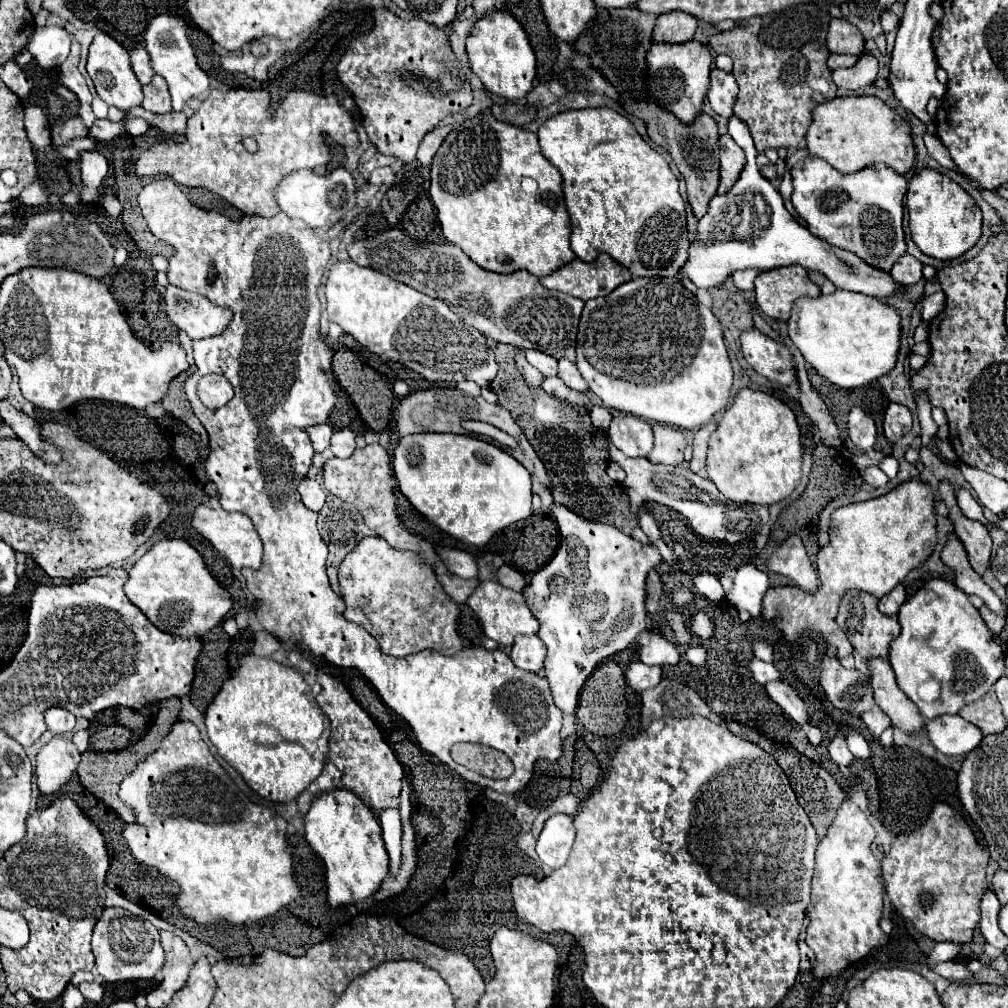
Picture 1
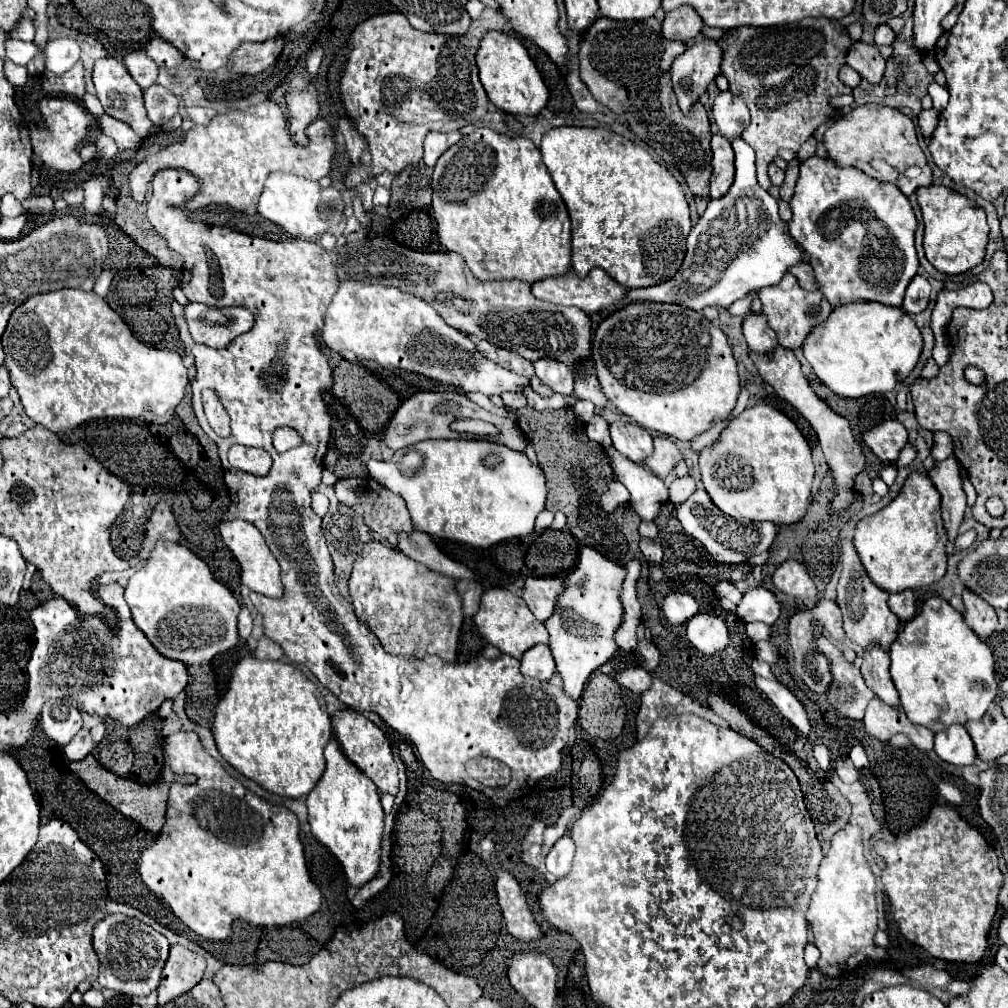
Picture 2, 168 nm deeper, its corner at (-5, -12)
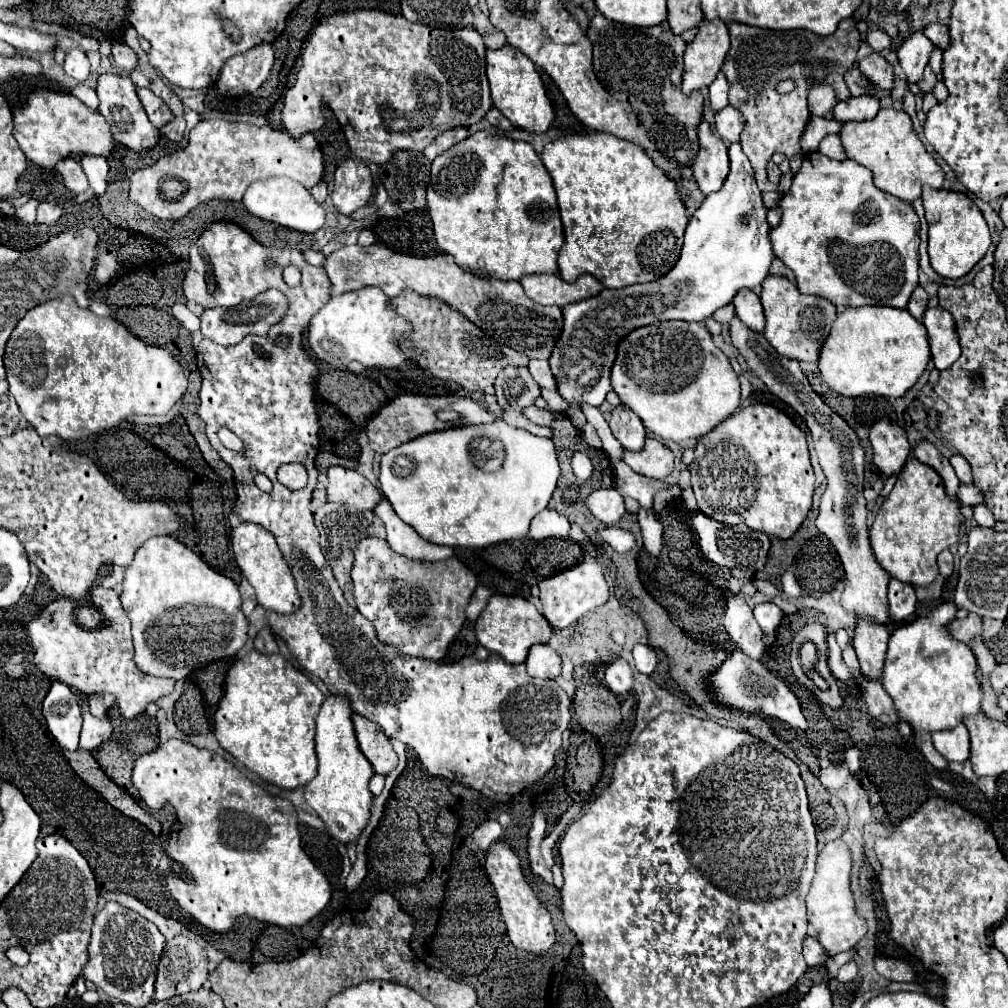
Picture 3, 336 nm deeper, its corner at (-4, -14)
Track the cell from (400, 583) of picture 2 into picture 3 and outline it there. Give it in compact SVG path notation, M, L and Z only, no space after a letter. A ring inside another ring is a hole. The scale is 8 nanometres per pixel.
M366 538L354 550L354 600L356 610L368 618L382 642L396 646L406 656L434 662L447 656L448 646L466 622L466 606L476 588L476 576L458 558L442 562L416 562L396 554L386 540Z

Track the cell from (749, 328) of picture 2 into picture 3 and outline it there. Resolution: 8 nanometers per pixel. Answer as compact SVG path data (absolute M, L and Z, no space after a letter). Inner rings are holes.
M742 290L740 294L736 294L734 306L736 306L736 316L738 316L750 330L756 330L758 334L764 332L766 318L764 318L764 312L762 312L760 298L756 296L754 290Z

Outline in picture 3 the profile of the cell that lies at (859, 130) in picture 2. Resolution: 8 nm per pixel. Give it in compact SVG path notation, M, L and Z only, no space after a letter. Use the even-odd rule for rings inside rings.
M888 108L888 110L880 110L872 120L844 122L840 128L840 140L846 156L866 166L872 172L874 184L880 190L890 192L904 202L912 202L920 198L924 184L932 188L940 188L944 182L942 168L926 152L926 148L922 146L922 142L918 140L912 128L910 116L902 110Z

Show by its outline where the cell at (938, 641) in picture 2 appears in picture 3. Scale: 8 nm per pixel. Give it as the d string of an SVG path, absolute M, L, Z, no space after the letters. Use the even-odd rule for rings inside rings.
M946 602L928 616L896 628L888 642L882 686L894 698L900 718L916 730L948 730L958 726L962 718L980 712L982 686L976 676L976 656L968 644L958 642L948 632L954 614L954 602Z

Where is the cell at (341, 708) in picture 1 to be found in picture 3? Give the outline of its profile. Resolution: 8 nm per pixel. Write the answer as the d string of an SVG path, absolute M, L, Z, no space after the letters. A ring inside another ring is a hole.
M354 714L352 722L354 722L358 746L362 754L368 758L368 762L372 764L374 772L380 776L390 774L398 766L398 756L392 750L392 744L384 736L384 732L378 728L378 724L370 722L360 714Z

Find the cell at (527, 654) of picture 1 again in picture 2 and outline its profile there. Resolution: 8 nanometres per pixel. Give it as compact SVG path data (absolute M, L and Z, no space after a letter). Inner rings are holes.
M533 646L521 658L521 672L537 680L551 680L555 674L555 660L549 646Z

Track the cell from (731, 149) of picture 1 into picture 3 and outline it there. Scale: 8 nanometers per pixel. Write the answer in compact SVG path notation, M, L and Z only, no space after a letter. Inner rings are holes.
M702 120L702 124L700 124L698 138L700 138L700 154L698 154L698 160L694 162L692 170L694 170L700 190L704 194L712 194L722 188L722 184L728 176L728 147L710 130L706 120Z

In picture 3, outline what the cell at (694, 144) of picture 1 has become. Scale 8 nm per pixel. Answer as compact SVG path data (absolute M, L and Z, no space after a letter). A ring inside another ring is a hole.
M596 14L590 20L586 36L594 46L594 74L604 90L616 100L626 100L632 106L640 124L644 124L650 142L662 154L674 158L680 166L692 166L700 150L698 126L702 120L704 98L700 92L686 96L678 86L686 42L680 36L674 36L662 24L636 28L616 24L602 14Z

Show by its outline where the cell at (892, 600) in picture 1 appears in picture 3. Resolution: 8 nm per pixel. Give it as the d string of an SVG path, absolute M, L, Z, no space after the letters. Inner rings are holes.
M890 580L888 586L888 606L892 620L906 620L916 608L914 588L896 580Z

